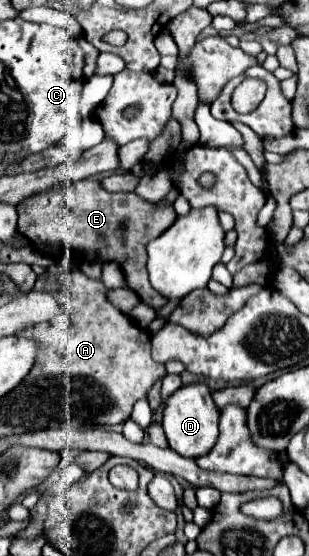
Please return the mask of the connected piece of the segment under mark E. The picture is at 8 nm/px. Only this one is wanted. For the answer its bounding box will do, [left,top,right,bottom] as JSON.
[18,178,176,310]

